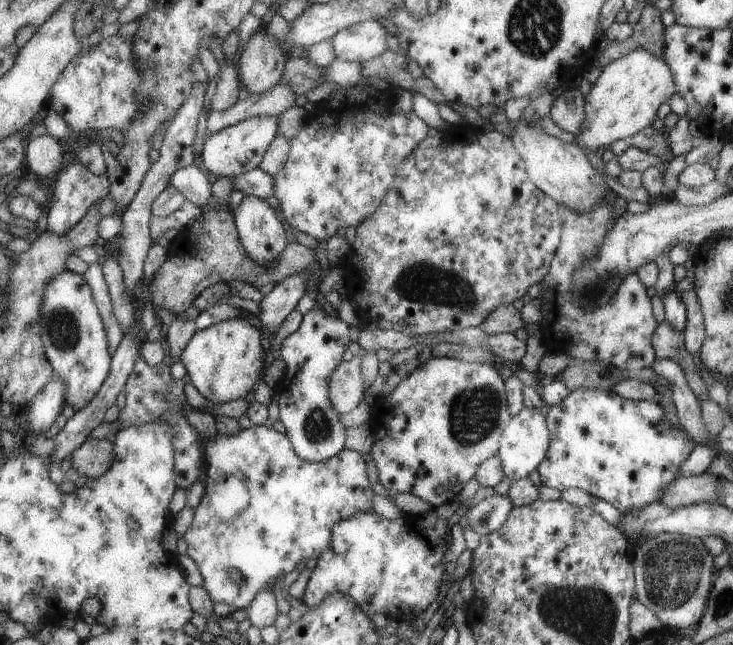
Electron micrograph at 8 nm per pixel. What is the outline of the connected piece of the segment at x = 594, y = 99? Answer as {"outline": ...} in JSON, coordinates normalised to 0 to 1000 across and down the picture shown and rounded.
{"outline":[[[868,76],[859,84],[847,87],[828,99],[820,110],[819,118],[809,129],[802,147],[798,149],[798,175],[791,202],[784,211],[786,223],[797,233],[813,236],[816,229],[831,229],[840,217],[853,217],[868,208],[872,202],[884,194],[898,192],[896,174],[903,160],[924,143],[924,133],[918,121],[917,105],[914,105],[906,84],[892,85],[883,76]]]}

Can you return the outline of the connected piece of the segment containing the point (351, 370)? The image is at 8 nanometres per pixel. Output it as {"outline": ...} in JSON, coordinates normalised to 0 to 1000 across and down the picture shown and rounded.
{"outline":[[[491,552],[461,566],[450,592],[450,617],[464,642],[483,636],[498,614]]]}

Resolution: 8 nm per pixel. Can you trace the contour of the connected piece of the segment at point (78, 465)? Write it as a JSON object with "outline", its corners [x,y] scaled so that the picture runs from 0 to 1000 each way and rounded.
{"outline":[[[150,679],[117,681],[98,701],[98,726],[123,743],[138,740],[153,726],[158,713],[154,685]]]}

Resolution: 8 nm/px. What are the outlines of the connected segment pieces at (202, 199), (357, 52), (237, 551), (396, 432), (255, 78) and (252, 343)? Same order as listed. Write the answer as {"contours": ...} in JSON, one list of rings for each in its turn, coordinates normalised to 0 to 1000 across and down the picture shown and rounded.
{"contours":[[[[265,254],[247,260],[235,268],[231,288],[235,287],[240,295],[247,296],[254,305],[254,312],[262,313],[276,322],[284,313],[289,301],[291,276],[284,267],[267,260]]],[[[501,31],[462,47],[453,60],[462,93],[499,96],[529,74],[527,43],[516,31]]],[[[342,657],[340,664],[327,665],[319,676],[296,673],[292,681],[282,678],[281,684],[281,713],[285,722],[281,727],[280,761],[274,777],[266,788],[266,795],[261,814],[251,823],[248,833],[255,843],[255,859],[265,868],[276,896],[278,898],[278,912],[285,918],[291,933],[307,933],[322,947],[330,943],[338,943],[340,936],[348,930],[351,921],[357,913],[368,913],[381,893],[398,887],[404,879],[412,881],[422,865],[434,865],[453,842],[456,816],[464,808],[479,805],[486,795],[498,795],[508,792],[509,750],[505,747],[501,729],[498,705],[492,701],[472,696],[457,704],[447,713],[424,718],[412,712],[401,698],[398,682],[387,671],[381,671],[363,659]]],[[[587,553],[578,564],[566,571],[557,583],[553,583],[528,617],[521,619],[509,629],[509,660],[508,670],[512,676],[510,688],[502,704],[508,705],[517,732],[517,746],[525,753],[529,763],[559,764],[585,778],[592,786],[599,786],[607,778],[623,774],[632,753],[647,743],[651,735],[649,726],[655,726],[658,716],[666,715],[668,709],[682,702],[682,676],[689,670],[698,651],[694,636],[694,623],[690,623],[692,605],[688,605],[688,589],[671,571],[671,563],[640,563],[617,553]]],[[[349,48],[322,91],[323,113],[341,146],[360,144],[387,122],[387,81],[377,60]]],[[[333,493],[311,495],[267,513],[247,555],[261,594],[284,622],[303,626],[333,617],[360,581],[360,540],[355,515]]]]}

